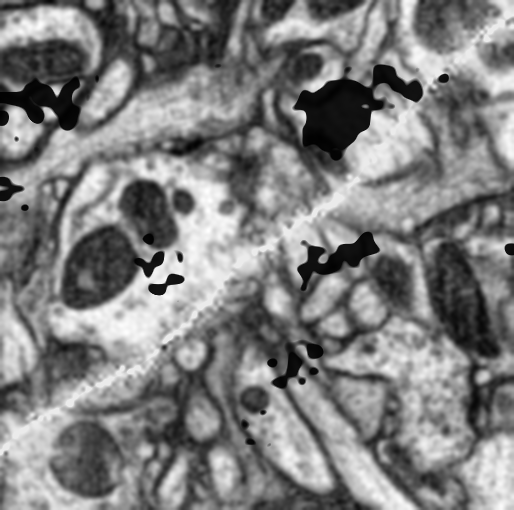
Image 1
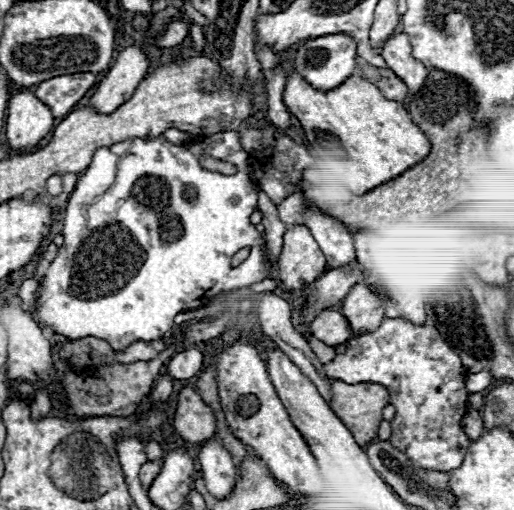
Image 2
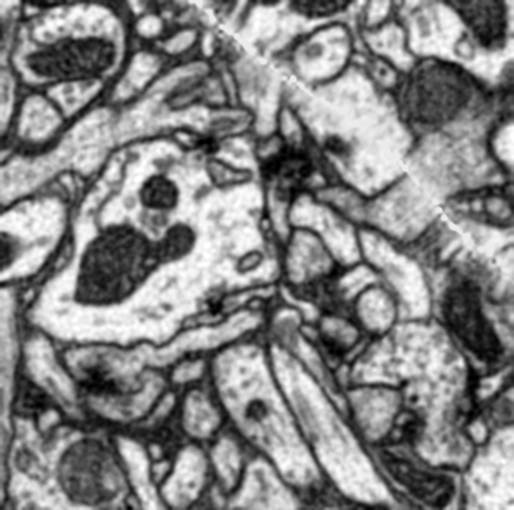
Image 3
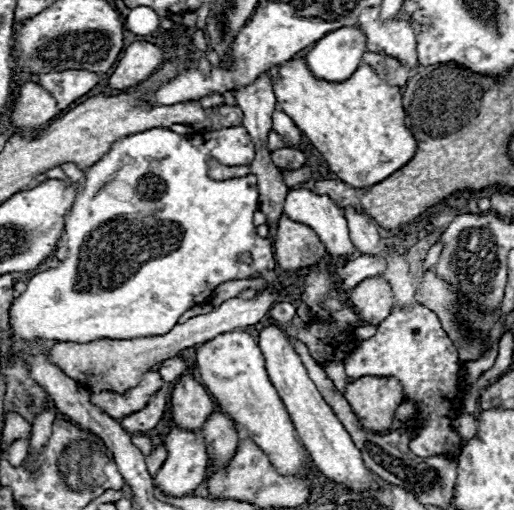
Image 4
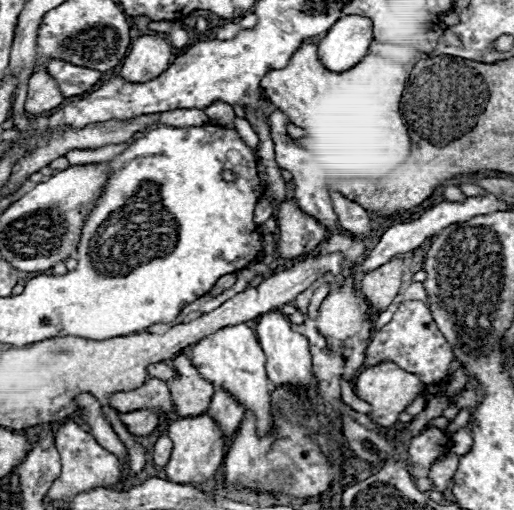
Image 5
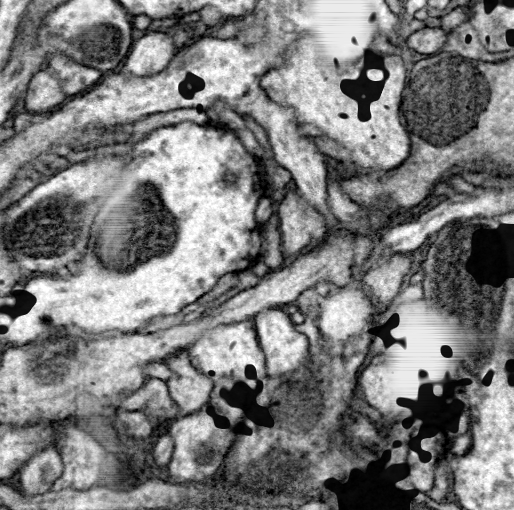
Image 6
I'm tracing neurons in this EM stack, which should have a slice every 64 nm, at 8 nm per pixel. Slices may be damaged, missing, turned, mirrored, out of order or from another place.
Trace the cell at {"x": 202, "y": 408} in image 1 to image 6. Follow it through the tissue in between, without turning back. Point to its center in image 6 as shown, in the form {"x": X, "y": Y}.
{"x": 189, "y": 388}

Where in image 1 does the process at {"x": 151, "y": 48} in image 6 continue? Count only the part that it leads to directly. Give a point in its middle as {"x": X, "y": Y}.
{"x": 109, "y": 93}

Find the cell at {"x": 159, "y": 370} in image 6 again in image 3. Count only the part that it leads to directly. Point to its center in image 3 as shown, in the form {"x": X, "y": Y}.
{"x": 189, "y": 371}

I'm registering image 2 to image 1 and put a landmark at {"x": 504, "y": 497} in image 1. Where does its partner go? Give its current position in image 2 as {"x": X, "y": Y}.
{"x": 497, "y": 503}

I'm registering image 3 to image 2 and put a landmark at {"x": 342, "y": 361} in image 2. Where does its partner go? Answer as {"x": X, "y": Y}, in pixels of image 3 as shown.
{"x": 350, "y": 367}

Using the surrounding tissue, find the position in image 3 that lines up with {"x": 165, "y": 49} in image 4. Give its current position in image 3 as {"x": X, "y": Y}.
{"x": 173, "y": 55}

